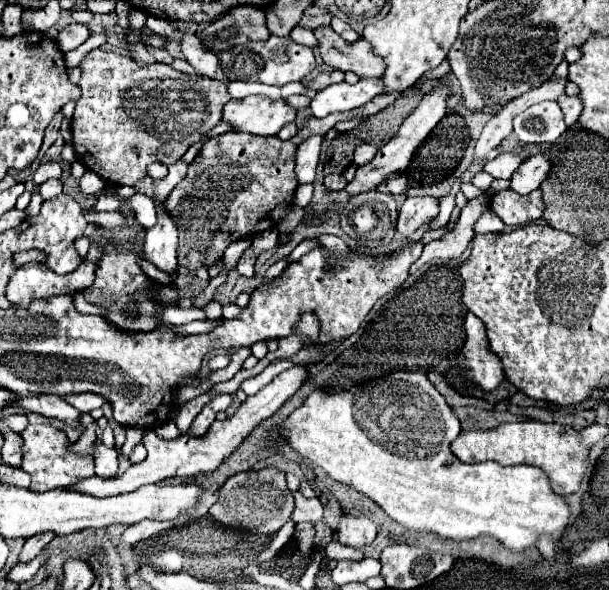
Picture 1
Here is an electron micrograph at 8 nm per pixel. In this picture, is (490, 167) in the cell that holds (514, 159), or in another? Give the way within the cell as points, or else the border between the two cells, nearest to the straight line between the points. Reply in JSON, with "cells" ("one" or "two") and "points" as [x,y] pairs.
{"cells":"one","points":[[502,165]]}

